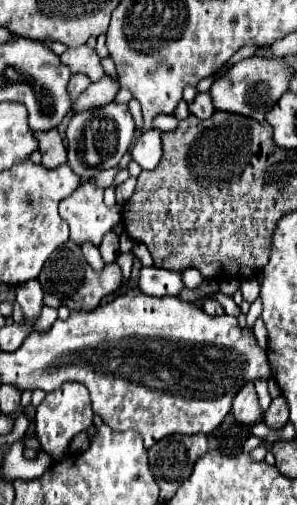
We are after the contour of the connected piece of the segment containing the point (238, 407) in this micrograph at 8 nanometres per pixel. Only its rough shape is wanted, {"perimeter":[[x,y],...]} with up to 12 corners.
{"perimeter":[[253,384],[233,398],[233,416],[249,428],[263,422]]}

